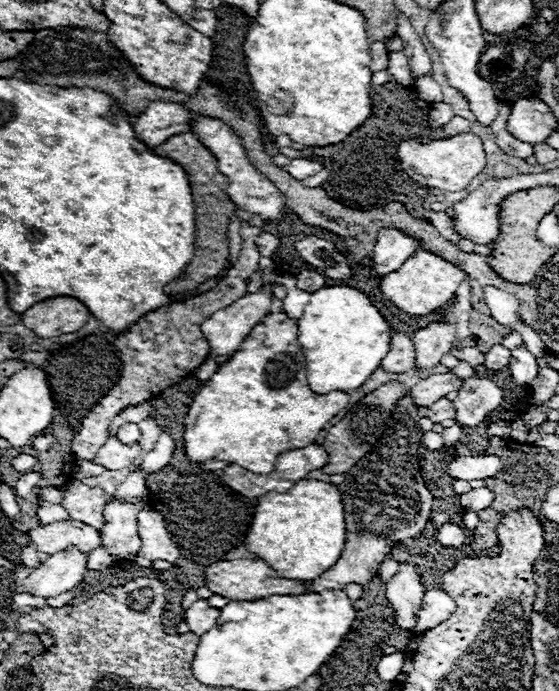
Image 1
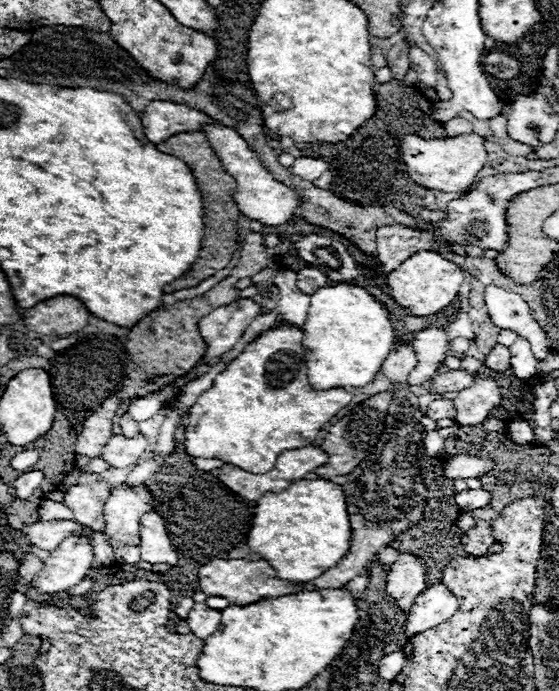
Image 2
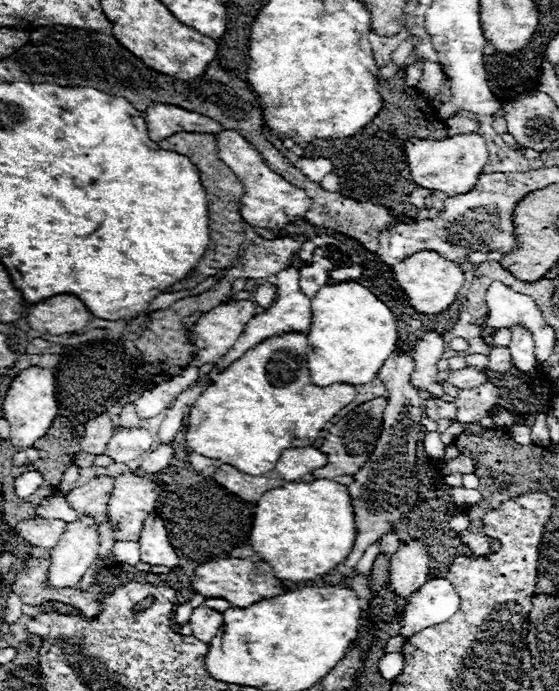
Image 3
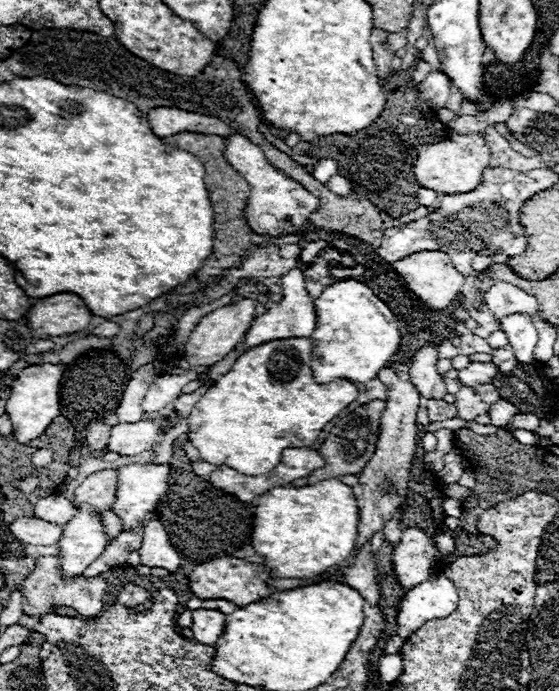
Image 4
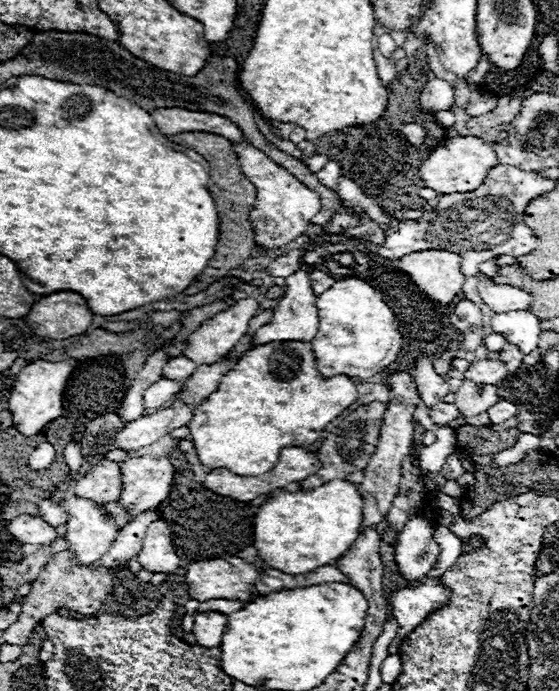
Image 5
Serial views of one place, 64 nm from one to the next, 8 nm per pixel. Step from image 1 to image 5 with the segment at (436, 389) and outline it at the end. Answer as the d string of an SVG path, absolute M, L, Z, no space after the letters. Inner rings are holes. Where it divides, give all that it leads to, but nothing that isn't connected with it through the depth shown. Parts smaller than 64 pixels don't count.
M478 360L464 372L464 378L476 384L498 384L506 376L510 376L510 372L500 360Z

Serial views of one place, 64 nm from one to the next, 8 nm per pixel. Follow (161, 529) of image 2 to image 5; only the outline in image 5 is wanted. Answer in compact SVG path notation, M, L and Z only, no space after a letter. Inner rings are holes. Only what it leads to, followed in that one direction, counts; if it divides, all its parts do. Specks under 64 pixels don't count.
M156 520L148 526L144 546L138 554L138 562L144 570L150 572L176 572L180 558L172 546L170 530L164 520Z

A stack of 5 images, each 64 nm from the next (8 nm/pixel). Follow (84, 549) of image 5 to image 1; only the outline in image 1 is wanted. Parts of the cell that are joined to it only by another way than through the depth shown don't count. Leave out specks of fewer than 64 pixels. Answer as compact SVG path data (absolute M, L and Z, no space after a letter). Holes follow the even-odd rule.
M76 548L52 554L24 580L24 592L40 598L54 598L76 588L84 580L88 556Z

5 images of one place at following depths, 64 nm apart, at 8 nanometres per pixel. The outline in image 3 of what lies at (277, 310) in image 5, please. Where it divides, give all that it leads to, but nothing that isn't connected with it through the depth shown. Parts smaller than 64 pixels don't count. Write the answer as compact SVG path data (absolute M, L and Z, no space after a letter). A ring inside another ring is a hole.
M286 268L282 272L278 272L276 276L276 288L278 288L278 300L262 314L256 314L254 320L250 320L250 324L246 324L246 332L242 332L242 336L238 338L238 344L234 344L234 348L230 348L230 352L226 356L222 356L222 360L218 360L218 364L214 364L214 370L224 370L228 368L234 360L238 360L246 350L250 350L252 346L256 346L258 342L276 336L276 334L284 334L284 332L308 332L310 328L310 298L306 294L302 294L300 290L300 274L296 268Z

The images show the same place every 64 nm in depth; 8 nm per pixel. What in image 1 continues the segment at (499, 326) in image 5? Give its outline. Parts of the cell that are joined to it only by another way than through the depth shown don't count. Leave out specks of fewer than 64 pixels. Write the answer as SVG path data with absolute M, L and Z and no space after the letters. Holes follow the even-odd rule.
M518 348L512 350L512 358L510 358L510 372L516 384L520 386L532 386L532 382L538 376L538 366L536 366L536 358L526 350L526 348Z

